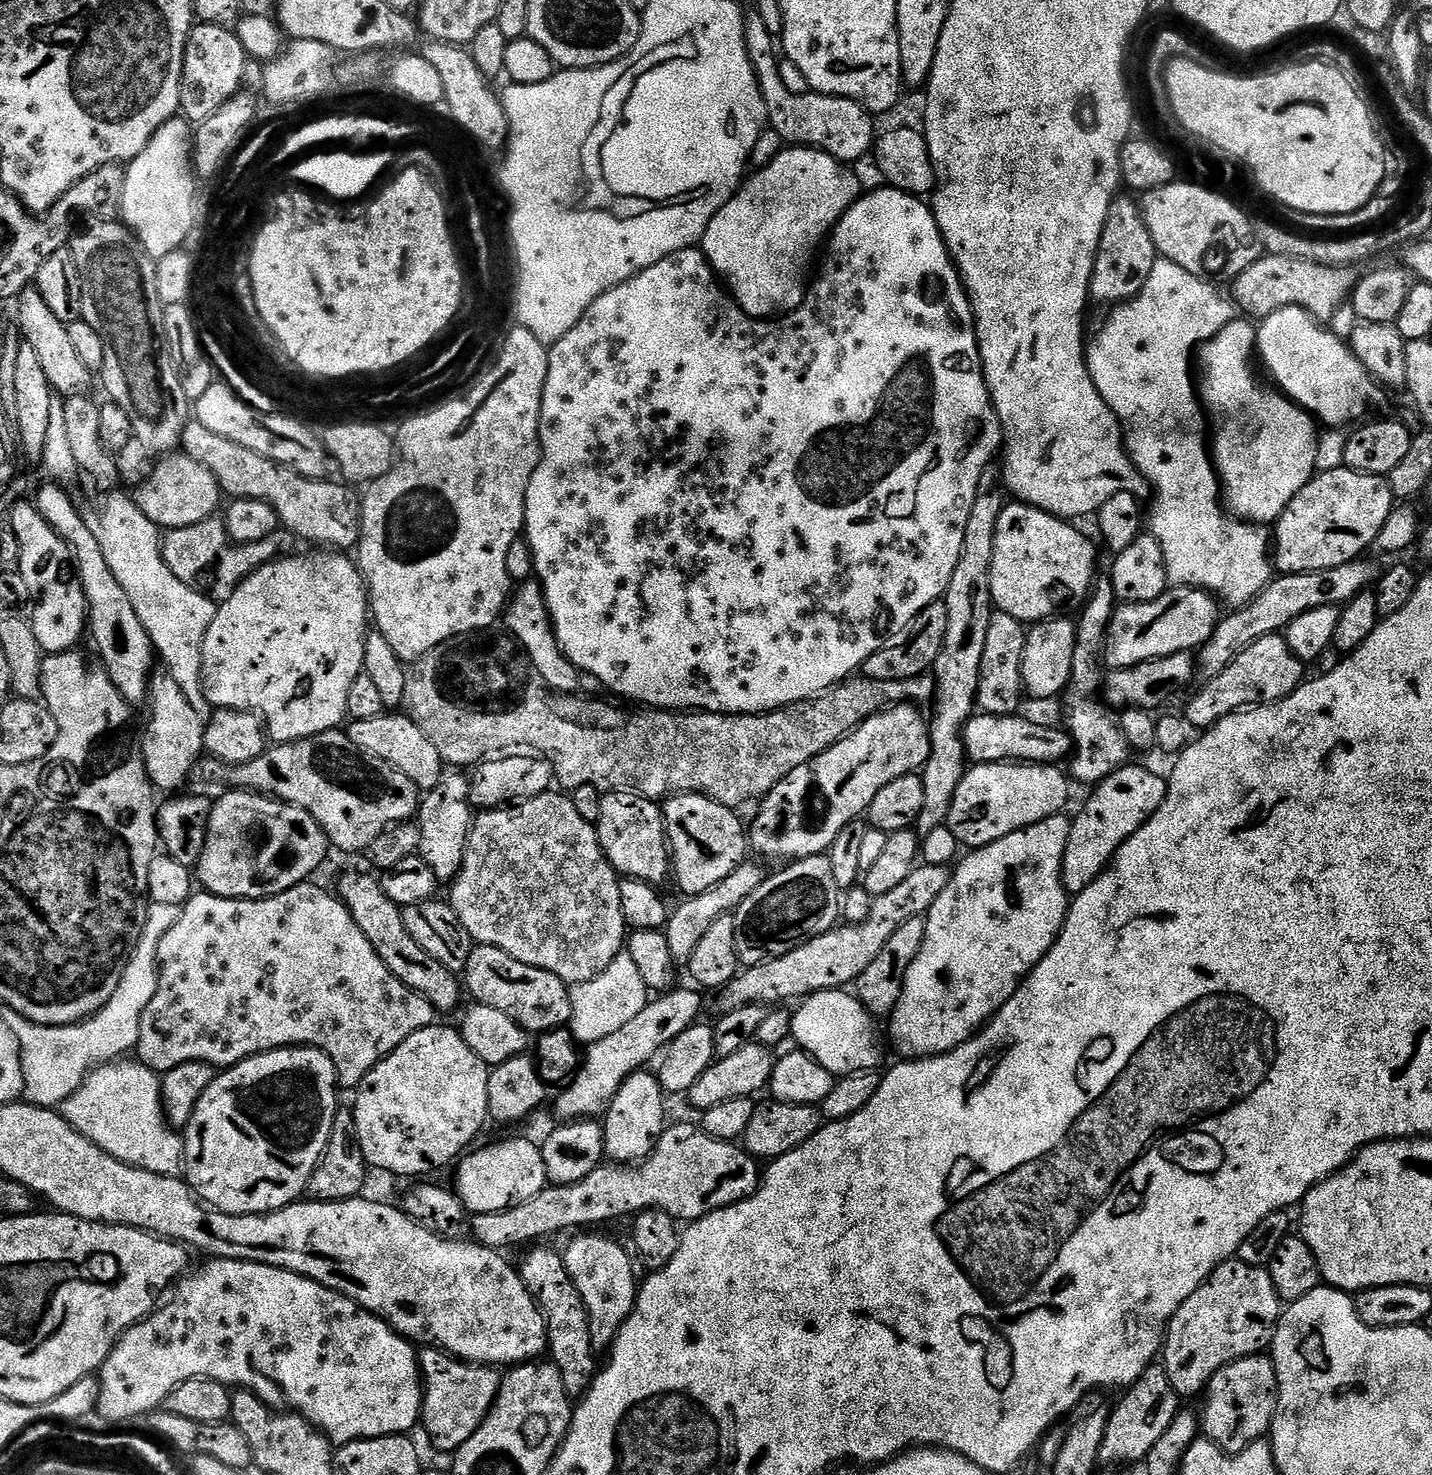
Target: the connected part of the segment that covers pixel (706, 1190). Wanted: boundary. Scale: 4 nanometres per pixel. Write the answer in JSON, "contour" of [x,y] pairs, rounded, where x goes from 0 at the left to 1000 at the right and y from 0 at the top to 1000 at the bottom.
{"contour":[[[472,762],[464,764],[459,772],[457,780],[450,786],[434,789],[432,788],[420,788],[406,801],[400,803],[383,803],[373,812],[360,816],[358,819],[348,820],[342,823],[332,823],[328,827],[328,838],[337,846],[360,846],[362,843],[372,845],[380,842],[382,838],[388,838],[390,835],[399,836],[400,834],[413,834],[416,830],[425,830],[427,827],[433,827],[435,824],[443,825],[445,822],[452,819],[459,819],[468,823],[473,828],[489,827],[493,823],[504,820],[510,816],[518,815],[531,806],[532,792],[527,784],[520,780],[516,775],[499,773],[488,764],[483,762]]]}

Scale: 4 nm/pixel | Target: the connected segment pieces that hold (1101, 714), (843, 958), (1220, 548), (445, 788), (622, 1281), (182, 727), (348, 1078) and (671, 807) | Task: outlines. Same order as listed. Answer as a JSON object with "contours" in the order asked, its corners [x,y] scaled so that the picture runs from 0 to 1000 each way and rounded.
{"contours":[[[[766,393],[763,397],[763,402],[753,413],[753,415],[755,414],[754,420],[751,421],[751,437],[750,438],[749,461],[742,470],[744,491],[742,493],[748,499],[750,505],[750,509],[747,513],[747,516],[749,515],[747,526],[749,529],[755,529],[756,531],[760,532],[760,533],[767,532],[775,525],[784,521],[789,515],[788,513],[789,506],[784,499],[784,495],[767,471],[770,466],[768,453],[770,454],[771,431],[774,428],[777,417],[779,416],[780,412],[781,407],[776,393]]],[[[643,585],[637,589],[637,592],[631,597],[630,601],[626,601],[621,605],[610,609],[607,621],[602,626],[590,626],[589,628],[582,628],[577,633],[571,633],[571,636],[566,636],[566,639],[552,644],[552,647],[546,647],[529,654],[522,654],[519,658],[515,659],[506,670],[502,671],[502,685],[503,687],[512,686],[518,682],[524,682],[524,681],[547,682],[550,681],[547,681],[550,678],[559,679],[570,673],[581,671],[589,671],[597,668],[598,664],[602,660],[602,658],[605,658],[605,655],[608,655],[608,652],[610,652],[610,649],[613,649],[613,647],[616,647],[616,641],[619,641],[619,639],[622,639],[622,636],[624,636],[624,631],[627,631],[627,628],[633,628],[633,625],[635,625],[635,622],[647,622],[649,614],[652,614],[652,612],[655,612],[655,606],[658,606],[658,603],[661,603],[663,593],[663,589],[660,587],[649,587]]],[[[808,175],[806,178],[806,183],[803,183],[803,188],[800,191],[800,194],[797,194],[797,197],[790,203],[786,203],[784,206],[780,206],[776,209],[777,212],[774,214],[774,218],[768,222],[768,226],[765,228],[765,231],[762,231],[761,235],[758,239],[760,245],[760,252],[763,255],[764,262],[767,264],[767,267],[770,267],[770,270],[775,275],[775,278],[782,285],[784,295],[785,296],[785,303],[788,305],[788,308],[791,310],[791,313],[793,314],[793,317],[797,322],[800,323],[803,329],[804,333],[806,334],[804,342],[804,350],[803,347],[803,361],[807,364],[808,367],[811,370],[811,378],[814,381],[814,389],[816,390],[816,397],[826,397],[828,399],[838,399],[840,401],[846,401],[853,410],[857,411],[858,413],[869,412],[873,409],[882,399],[885,397],[890,392],[890,382],[887,379],[887,363],[885,360],[881,359],[878,356],[867,354],[864,351],[856,346],[855,342],[853,341],[853,329],[850,323],[850,320],[847,317],[847,311],[845,310],[844,303],[841,302],[841,293],[838,291],[838,282],[839,283],[839,277],[837,273],[836,269],[834,268],[834,255],[830,253],[830,246],[833,246],[834,239],[845,229],[848,229],[848,226],[851,226],[851,224],[853,224],[853,221],[856,221],[860,216],[860,207],[853,205],[851,201],[846,201],[846,198],[844,195],[841,195],[840,186],[828,183],[825,180],[823,180],[819,176],[814,176]]],[[[311,525],[303,536],[293,543],[292,558],[293,559],[293,580],[303,590],[305,597],[315,598],[321,591],[323,582],[327,570],[327,562],[331,555],[331,548],[328,542],[328,529],[326,525]]],[[[416,837],[400,837],[400,841],[397,842],[397,847],[393,847],[392,851],[395,861],[404,877],[406,877],[408,881],[413,911],[417,915],[421,915],[429,908],[433,898],[437,896],[437,894],[443,888],[446,868],[441,860],[443,854],[439,847],[436,844],[436,847],[432,841],[427,841],[425,838],[413,837]]],[[[112,454],[105,459],[105,468],[102,475],[103,480],[103,497],[99,499],[101,519],[107,535],[112,534],[115,538],[123,538],[134,526],[134,520],[140,517],[142,509],[143,489],[137,483],[135,479],[130,476],[130,471],[117,454]]],[[[213,598],[200,603],[193,607],[186,607],[184,610],[159,610],[154,607],[148,607],[147,605],[138,604],[126,615],[124,625],[116,631],[113,639],[110,641],[110,652],[112,653],[112,662],[110,668],[108,671],[108,677],[105,677],[105,682],[99,687],[98,694],[98,703],[95,707],[94,713],[98,721],[106,725],[110,728],[114,728],[122,725],[122,723],[127,723],[130,720],[144,720],[152,725],[163,724],[165,721],[168,721],[170,719],[174,719],[175,716],[179,716],[184,713],[190,713],[193,711],[206,711],[212,709],[213,711],[221,711],[228,715],[233,720],[235,732],[238,738],[244,738],[248,739],[286,701],[289,701],[295,697],[302,696],[303,690],[306,687],[297,677],[295,677],[289,671],[286,671],[272,658],[270,658],[270,652],[264,649],[261,641],[250,631],[244,617],[234,607],[232,607],[226,602],[218,599],[221,598]]],[[[482,537],[476,540],[468,540],[463,543],[462,550],[464,552],[464,563],[466,565],[466,574],[468,576],[468,591],[472,594],[472,599],[476,602],[478,607],[490,606],[490,603],[496,603],[504,595],[508,595],[509,593],[515,590],[517,586],[520,585],[523,580],[524,573],[521,566],[521,559],[514,554],[515,551],[512,548],[503,545],[500,542],[497,542],[492,540],[488,540],[487,537]]]]}

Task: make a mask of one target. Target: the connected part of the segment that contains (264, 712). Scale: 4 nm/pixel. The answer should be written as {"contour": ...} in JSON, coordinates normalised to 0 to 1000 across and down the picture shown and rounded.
{"contour":[[[215,373],[213,377],[207,377],[207,376],[202,376],[195,380],[190,380],[186,384],[183,384],[177,389],[172,391],[168,396],[163,400],[163,403],[161,403],[161,405],[156,407],[151,413],[151,418],[149,422],[147,422],[147,427],[144,427],[144,433],[142,433],[142,437],[141,438],[141,460],[142,460],[142,470],[145,474],[146,478],[149,481],[160,480],[161,481],[166,481],[167,483],[177,483],[178,485],[182,486],[184,489],[184,492],[186,498],[189,500],[193,504],[202,504],[206,502],[217,502],[218,500],[225,498],[226,496],[231,496],[237,494],[238,492],[241,490],[243,485],[243,479],[242,479],[242,473],[244,471],[244,465],[247,465],[247,460],[250,460],[253,458],[254,454],[254,439],[257,435],[257,430],[258,428],[258,407],[257,406],[257,397],[254,395],[254,392],[251,389],[249,380],[246,380],[245,376],[241,376],[237,373]]]}

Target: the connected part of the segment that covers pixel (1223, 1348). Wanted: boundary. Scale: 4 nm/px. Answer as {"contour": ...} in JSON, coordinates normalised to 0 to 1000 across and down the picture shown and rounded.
{"contour":[[[861,853],[855,856],[855,857],[851,857],[846,862],[842,870],[837,875],[834,875],[834,877],[831,877],[831,880],[828,880],[828,883],[825,883],[825,885],[821,889],[820,894],[816,895],[814,898],[814,908],[811,912],[811,927],[815,929],[817,940],[821,943],[822,946],[829,948],[829,946],[837,946],[836,947],[837,947],[843,942],[844,938],[848,934],[848,932],[851,932],[851,929],[853,929],[857,925],[862,922],[867,922],[871,919],[879,919],[883,915],[888,915],[891,900],[894,898],[895,889],[895,882],[894,878],[890,875],[890,869],[887,866],[885,860],[876,860],[870,856],[867,856],[865,853]]]}

